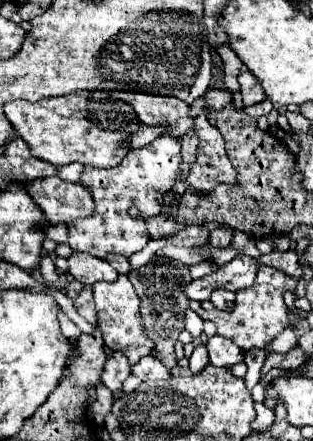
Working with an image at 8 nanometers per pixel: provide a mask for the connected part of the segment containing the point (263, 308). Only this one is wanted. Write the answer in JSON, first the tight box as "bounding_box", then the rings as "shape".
{"bounding_box":[200,266,296,350],"shape":[[[262,266],[262,270],[258,270],[254,286],[238,290],[236,292],[236,302],[230,310],[214,310],[214,312],[206,312],[200,310],[200,316],[210,318],[220,336],[226,336],[230,340],[234,340],[242,350],[252,350],[252,348],[266,348],[274,342],[274,338],[290,326],[290,308],[284,302],[284,294],[286,292],[294,292],[296,288],[296,280],[290,278],[288,274],[282,274],[278,270],[270,270],[268,266]]]}

